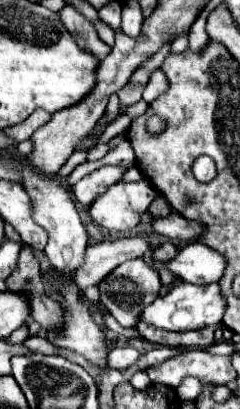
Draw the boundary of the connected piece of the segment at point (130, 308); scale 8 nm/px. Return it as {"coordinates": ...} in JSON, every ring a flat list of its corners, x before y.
{"coordinates":[[136,258,136,260,124,262,116,270,112,270,112,274,108,274,108,278,104,278,104,282,98,284,98,290,100,290,100,300,108,308,108,312,120,322,120,326,128,328,128,326,136,326,140,310,158,298,160,286,162,286,162,282,160,282,158,272]]}

